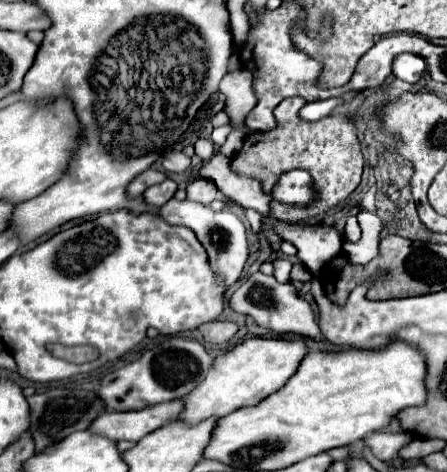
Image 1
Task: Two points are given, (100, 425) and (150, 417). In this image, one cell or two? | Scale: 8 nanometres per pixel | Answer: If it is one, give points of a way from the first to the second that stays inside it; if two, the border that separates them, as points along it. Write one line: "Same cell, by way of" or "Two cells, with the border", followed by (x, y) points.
Same cell, by way of (125, 418)

